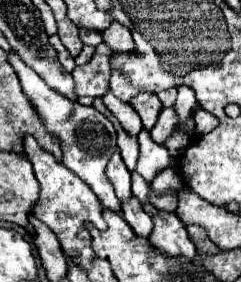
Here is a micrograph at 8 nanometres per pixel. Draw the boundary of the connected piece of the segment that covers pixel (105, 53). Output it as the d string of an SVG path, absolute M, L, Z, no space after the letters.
M104 42L96 46L94 58L84 64L74 68L74 90L78 96L104 96L108 92L108 78L112 74L110 68L110 58L114 50L106 46Z

